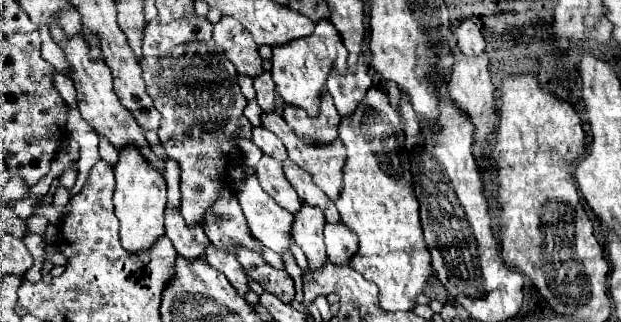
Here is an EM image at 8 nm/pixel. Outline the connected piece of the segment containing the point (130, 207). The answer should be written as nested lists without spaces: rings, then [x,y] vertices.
[[[125,148],[119,152],[119,162],[115,166],[117,188],[113,194],[115,216],[121,222],[121,244],[129,254],[149,250],[163,234],[163,212],[167,204],[167,186],[163,176],[147,164],[137,148]]]

